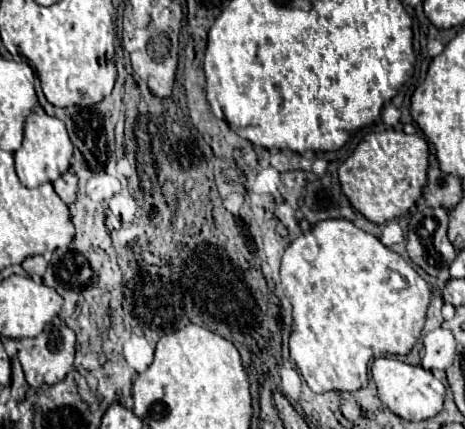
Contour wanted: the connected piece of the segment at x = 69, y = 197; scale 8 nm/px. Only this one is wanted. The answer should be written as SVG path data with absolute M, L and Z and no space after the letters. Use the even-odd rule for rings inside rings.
M67 171L65 175L61 175L55 183L55 193L67 203L67 205L73 205L75 199L77 199L77 177L73 171Z

